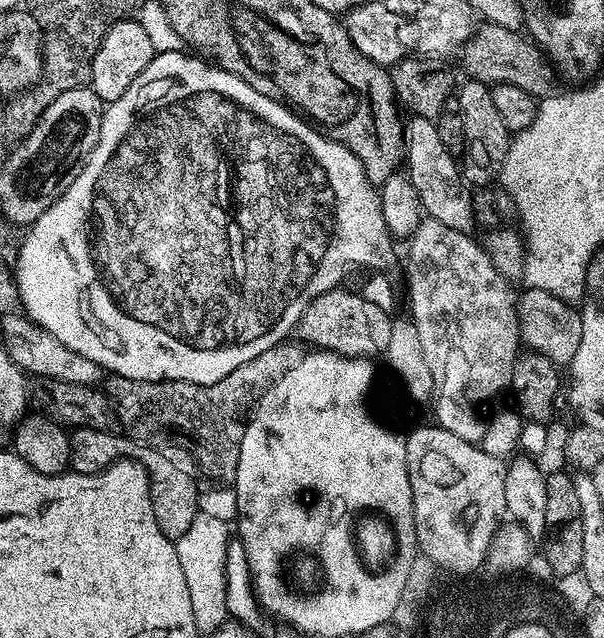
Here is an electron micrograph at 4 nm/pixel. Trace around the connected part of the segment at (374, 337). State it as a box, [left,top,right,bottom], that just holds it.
[296,287,391,359]

